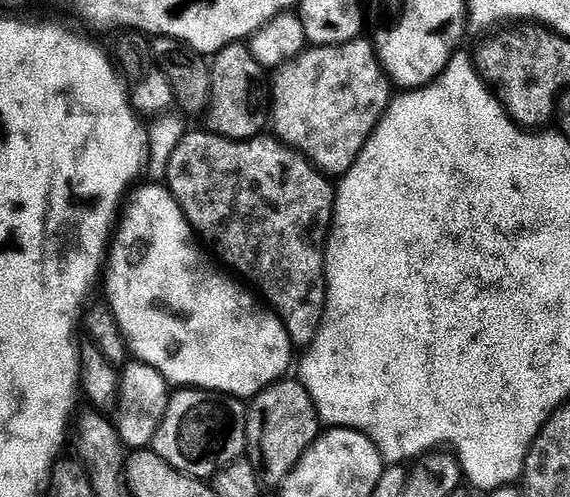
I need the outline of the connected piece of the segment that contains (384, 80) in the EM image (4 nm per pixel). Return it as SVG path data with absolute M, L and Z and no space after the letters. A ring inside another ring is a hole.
M359 38L339 48L314 46L303 52L293 63L277 69L276 76L278 84L276 80L272 124L275 129L278 127L277 139L309 157L321 171L345 174L357 160L368 130L373 129L375 123L382 119L384 106L389 105L392 99L392 84L379 61L375 45L371 41L369 44L366 38Z

